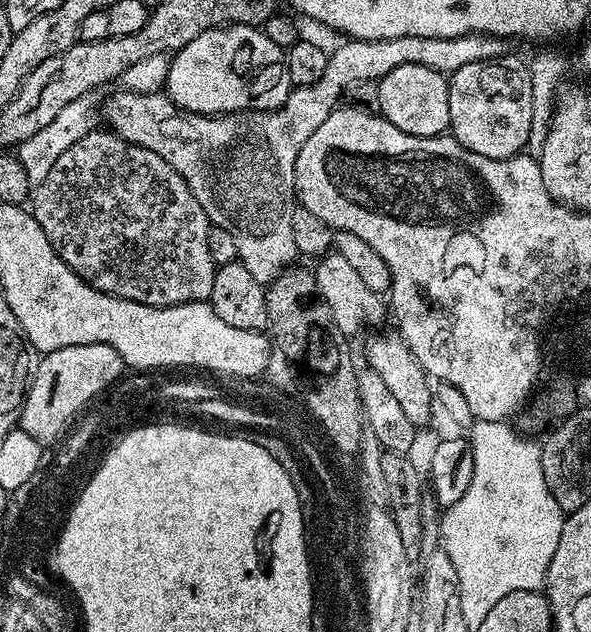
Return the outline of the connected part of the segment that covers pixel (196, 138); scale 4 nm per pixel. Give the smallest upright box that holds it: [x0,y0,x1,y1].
[108,34,508,282]

